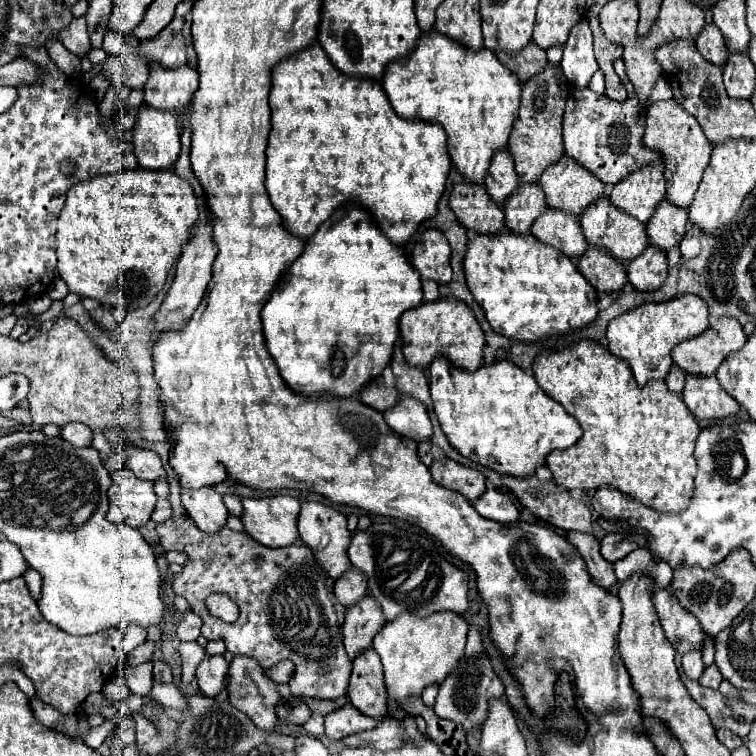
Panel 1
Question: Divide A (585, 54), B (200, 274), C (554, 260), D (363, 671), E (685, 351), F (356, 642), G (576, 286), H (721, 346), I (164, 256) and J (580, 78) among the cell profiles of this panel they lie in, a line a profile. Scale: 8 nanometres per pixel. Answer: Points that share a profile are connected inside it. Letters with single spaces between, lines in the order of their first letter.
A J
B
C G
D
E H
F
I

